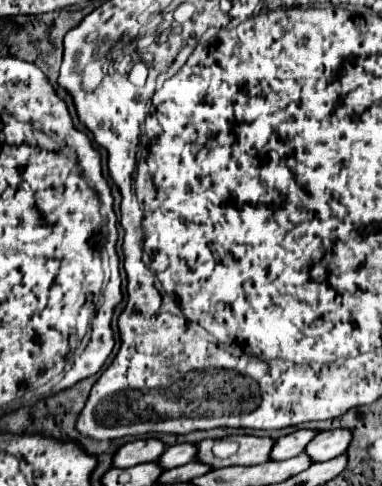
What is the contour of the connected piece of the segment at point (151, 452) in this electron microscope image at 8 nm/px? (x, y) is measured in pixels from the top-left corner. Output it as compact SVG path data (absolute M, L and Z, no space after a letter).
M154 437L136 439L136 441L122 445L114 453L112 465L126 469L126 467L134 467L134 465L140 465L140 463L150 463L150 461L156 461L162 455L162 451L164 451L162 441L158 441Z

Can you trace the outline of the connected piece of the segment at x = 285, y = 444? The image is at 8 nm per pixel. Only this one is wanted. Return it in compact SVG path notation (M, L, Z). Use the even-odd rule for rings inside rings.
M300 429L292 435L286 435L286 437L280 437L274 441L274 447L270 451L270 459L272 461L284 461L284 459L290 459L290 457L296 457L298 453L304 451L304 447L310 443L310 439L316 435L318 431L306 431L306 429Z

